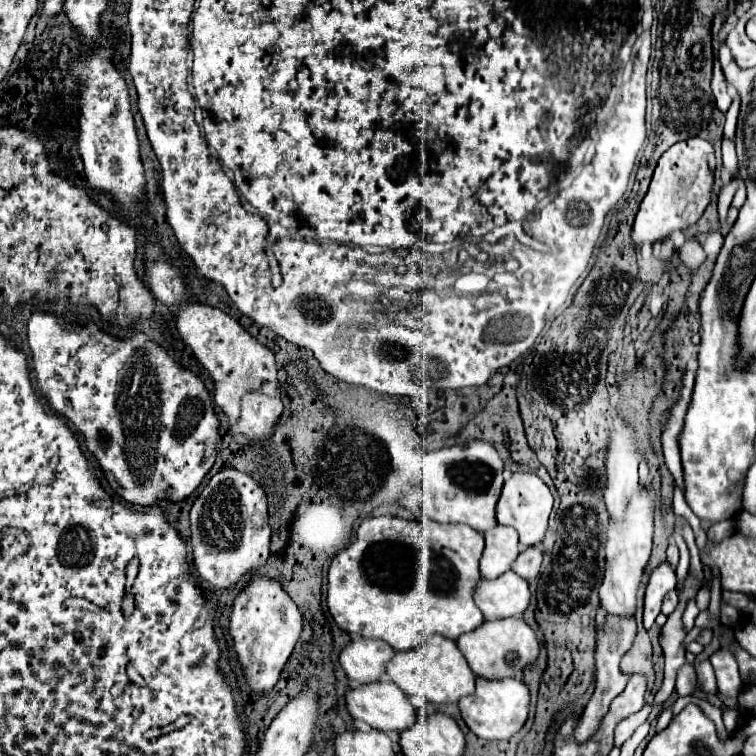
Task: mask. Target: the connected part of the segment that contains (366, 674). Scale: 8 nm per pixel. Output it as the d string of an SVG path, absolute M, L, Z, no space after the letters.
M353 637L353 641L341 651L341 665L347 677L357 685L383 681L387 677L387 659L395 651L379 639Z

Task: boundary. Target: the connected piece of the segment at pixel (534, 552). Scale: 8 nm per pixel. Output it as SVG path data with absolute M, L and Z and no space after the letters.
M529 547L525 549L519 559L513 563L513 571L517 575L521 575L527 581L533 581L539 577L539 569L541 569L541 561L543 561L543 553L541 547Z

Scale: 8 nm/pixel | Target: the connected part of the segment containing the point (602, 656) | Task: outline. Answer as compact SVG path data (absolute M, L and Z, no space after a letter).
M607 617L607 619L605 619L603 633L601 633L601 637L599 637L597 651L595 651L595 661L597 661L595 693L593 693L591 701L587 703L583 715L579 717L579 723L577 723L575 729L573 729L573 739L575 739L577 743L589 741L589 739L597 733L601 719L603 719L605 713L609 711L611 701L625 689L629 675L625 675L625 673L619 671L619 661L621 661L621 657L627 653L627 649L631 647L633 637L635 637L635 631L637 631L637 627L635 627L635 621L633 621L633 619L615 619L615 617Z

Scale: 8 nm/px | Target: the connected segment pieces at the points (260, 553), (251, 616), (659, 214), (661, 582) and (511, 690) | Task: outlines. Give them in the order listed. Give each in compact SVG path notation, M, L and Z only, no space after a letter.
M223 467L219 473L215 473L209 479L209 483L199 493L191 509L191 547L193 547L193 563L199 575L215 587L231 587L245 573L257 571L267 561L269 537L271 537L271 527L267 513L267 495L263 487L249 473L239 471L235 467Z
M253 575L233 601L231 637L239 663L253 691L269 693L279 681L281 669L287 663L303 629L303 617L289 593L269 575Z
M687 139L683 143L675 143L669 147L653 173L649 191L641 201L641 207L633 225L633 245L641 247L645 243L653 245L657 241L665 241L673 231L683 231L699 221L707 205L711 203L713 193L713 167L715 167L715 151L713 145L705 139Z
M663 563L657 569L653 569L653 573L649 577L649 583L647 583L647 591L645 591L643 623L645 623L647 631L655 623L655 617L661 613L663 599L669 591L675 589L675 583L677 583L675 581L675 569L669 563Z
M477 679L477 691L471 697L463 697L459 701L461 717L467 727L485 741L505 741L511 739L519 729L525 725L529 717L529 689L519 679L501 679L501 681L487 681Z

